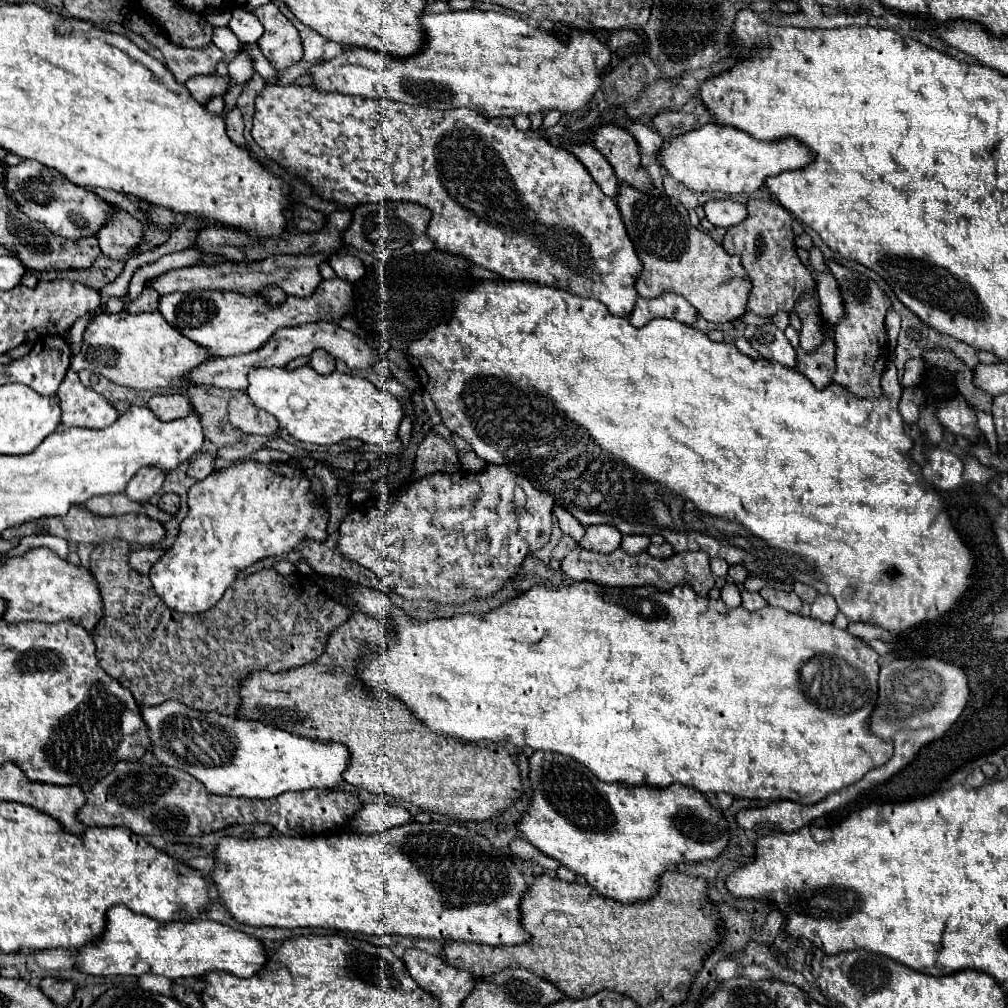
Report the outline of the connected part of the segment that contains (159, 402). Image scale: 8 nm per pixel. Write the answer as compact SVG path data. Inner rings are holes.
M153 396L147 406L159 420L177 420L191 412L191 404L183 396Z

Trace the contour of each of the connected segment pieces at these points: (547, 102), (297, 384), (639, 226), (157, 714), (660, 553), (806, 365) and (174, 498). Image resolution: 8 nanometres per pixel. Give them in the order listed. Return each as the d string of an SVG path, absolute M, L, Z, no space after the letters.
M445 12L423 14L421 24L425 28L425 42L413 56L395 58L369 48L349 48L331 60L323 60L311 66L311 86L317 92L341 92L363 98L391 98L411 106L425 106L433 110L469 108L487 118L533 114L539 110L561 110L565 114L585 106L601 84L601 70L609 64L609 50L589 32L573 30L569 44L559 42L553 32L545 32L539 26L527 24L523 18L499 14L499 12Z
M301 366L295 370L257 368L251 370L247 378L247 396L251 398L253 406L271 414L279 426L299 442L331 446L347 438L359 438L371 444L389 444L397 438L397 428L403 418L401 406L395 396L377 388L367 378L343 374L337 370L321 376L311 366Z
M627 184L619 186L617 208L625 230L643 262L643 272L633 288L643 298L655 298L663 290L683 296L707 322L731 322L747 310L749 278L737 256L725 254L723 246L707 232L693 228L683 204L663 192L641 192Z
M171 700L171 702L163 702L159 706L139 706L141 708L141 716L143 716L143 722L147 724L147 730L149 730L149 738L151 738L151 744L149 744L149 752L163 764L163 766L173 766L173 768L179 768L187 774L191 774L193 778L197 778L211 794L221 794L221 796L243 796L243 798L273 798L273 796L279 796L287 790L309 790L309 788L333 788L337 786L343 778L343 770L347 768L347 752L345 752L345 746L341 744L319 744L319 742L313 742L309 738L301 738L301 736L295 736L295 734L289 734L285 730L279 730L275 726L263 726L261 722L249 722L249 720L239 720L235 716L221 716L217 712L201 712L201 710L193 710L177 700Z
M665 542L665 544L661 544L661 546L651 544L647 552L649 552L649 554L653 554L653 558L669 558L669 556L673 556L673 554L675 554L675 550L673 550L667 542Z
M827 326L827 340L815 352L799 352L797 356L797 372L805 374L815 386L829 386L835 374L835 342L833 328Z
M163 494L161 498L159 498L159 510L163 510L163 512L167 512L167 514L177 514L177 510L179 510L179 496L177 494Z

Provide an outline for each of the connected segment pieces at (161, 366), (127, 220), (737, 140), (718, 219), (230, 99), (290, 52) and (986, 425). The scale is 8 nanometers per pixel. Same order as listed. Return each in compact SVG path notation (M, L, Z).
M159 312L151 314L97 314L89 320L83 332L79 362L73 362L75 372L89 370L107 380L129 388L187 388L187 372L207 360L205 350L185 340L179 330L173 330Z
M111 204L107 224L97 232L101 252L111 258L125 256L133 246L137 246L143 232L143 224L125 212L121 206Z
M705 124L687 134L663 140L655 158L669 172L669 176L693 192L751 194L759 190L765 178L807 166L813 158L813 152L791 138L781 142L761 142L737 128Z
M707 200L703 204L705 216L713 226L735 226L745 218L745 204L733 200Z
M241 84L241 86L235 86L235 88L231 88L231 90L224 96L225 106L222 112L224 117L235 106L236 100L243 88L245 88L245 84Z
M273 2L259 6L253 14L265 28L257 44L273 68L279 70L301 60L301 40L297 28L279 12Z
M975 410L975 418L977 418L977 424L979 424L981 432L987 436L987 442L989 442L991 450L997 452L997 436L995 436L995 426L993 426L991 414L981 412L981 410Z

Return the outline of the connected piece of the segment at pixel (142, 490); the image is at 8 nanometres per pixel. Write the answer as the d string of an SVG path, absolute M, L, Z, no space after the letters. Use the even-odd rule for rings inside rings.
M145 466L131 478L129 486L125 488L125 494L137 502L145 502L161 490L165 478L167 478L165 470L157 466Z

